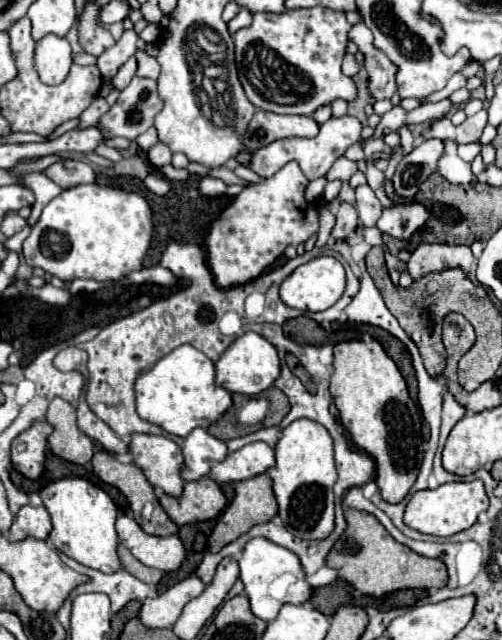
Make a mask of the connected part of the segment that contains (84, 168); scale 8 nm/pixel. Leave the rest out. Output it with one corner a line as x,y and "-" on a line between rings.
74,159
52,163
48,169
44,169
44,175
50,177
54,183
58,183
62,189
70,189
82,183
94,183
96,179
96,173
88,163
74,161

